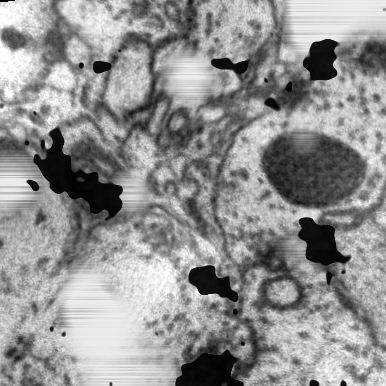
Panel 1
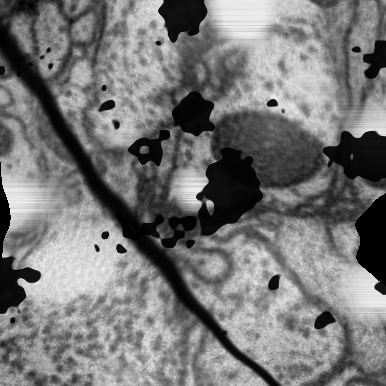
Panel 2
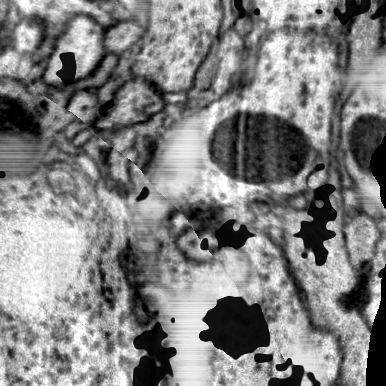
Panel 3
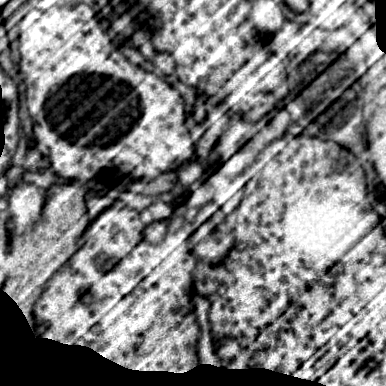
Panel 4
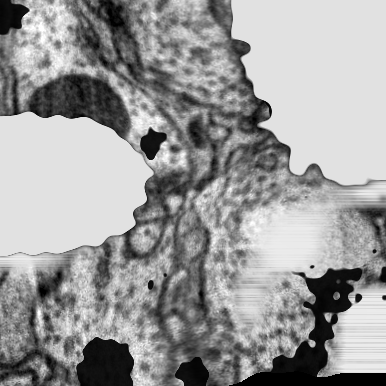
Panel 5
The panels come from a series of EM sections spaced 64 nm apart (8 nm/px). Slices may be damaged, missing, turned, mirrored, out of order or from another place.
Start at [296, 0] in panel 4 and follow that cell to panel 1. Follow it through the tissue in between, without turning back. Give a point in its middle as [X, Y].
[129, 87]

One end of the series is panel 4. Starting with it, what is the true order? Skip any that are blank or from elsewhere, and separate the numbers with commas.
4, 2, 5, 3, 1

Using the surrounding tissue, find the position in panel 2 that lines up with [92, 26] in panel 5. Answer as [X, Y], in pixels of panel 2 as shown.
[228, 50]

